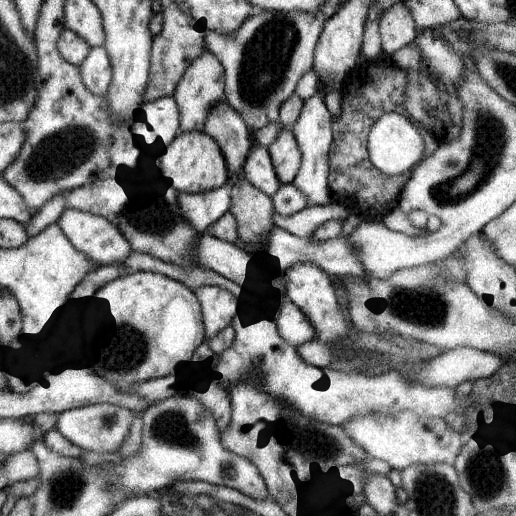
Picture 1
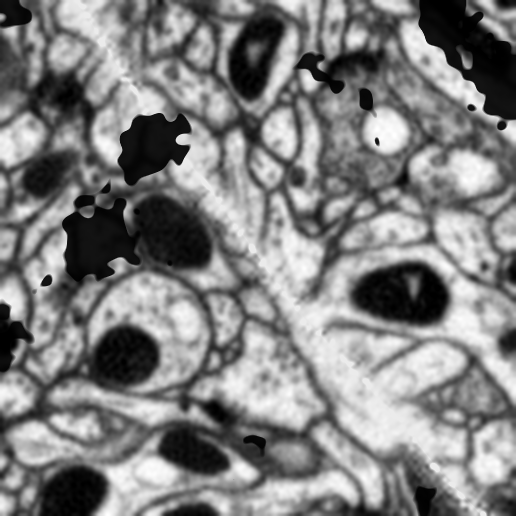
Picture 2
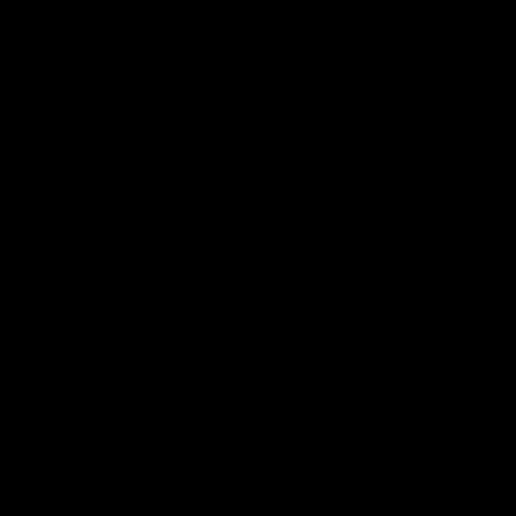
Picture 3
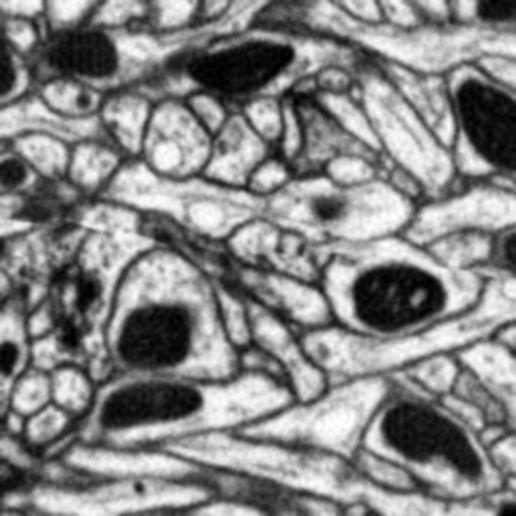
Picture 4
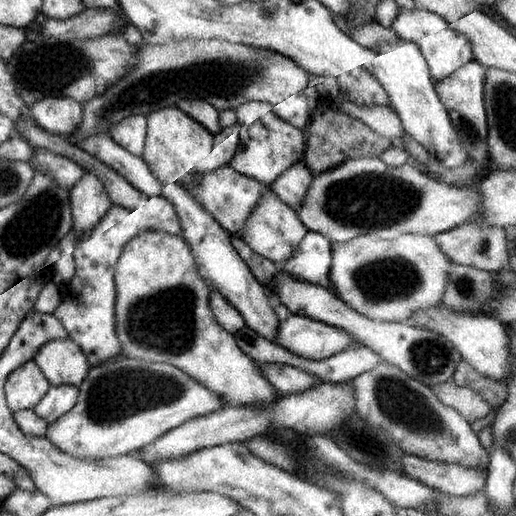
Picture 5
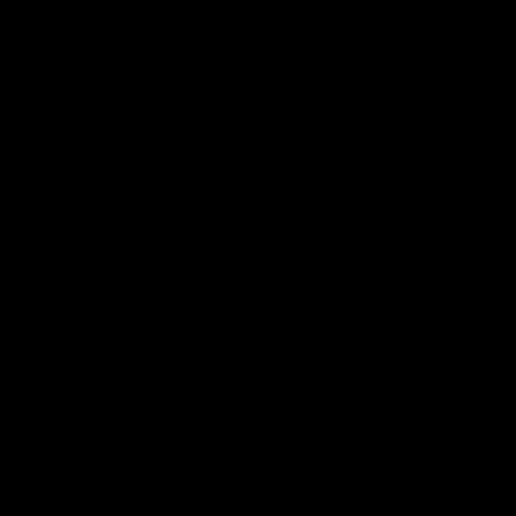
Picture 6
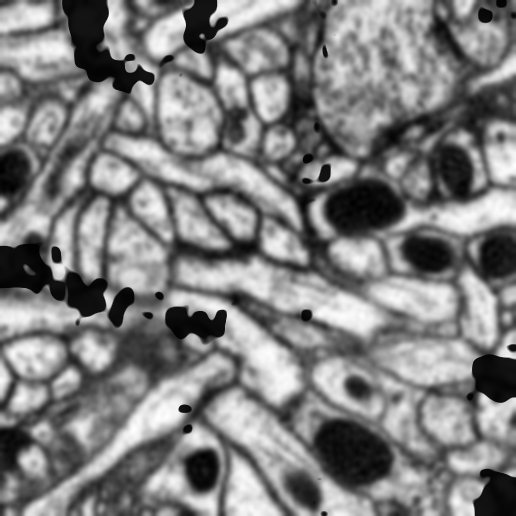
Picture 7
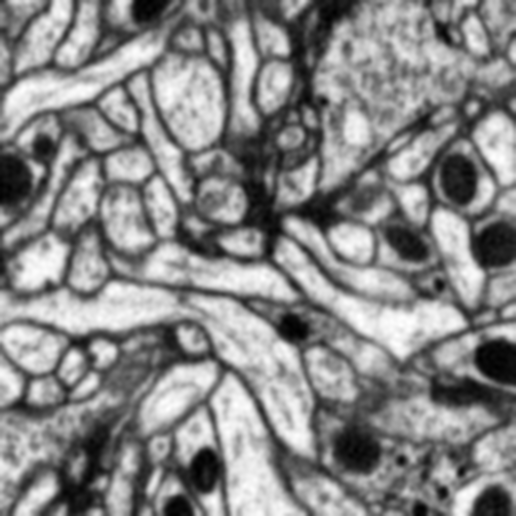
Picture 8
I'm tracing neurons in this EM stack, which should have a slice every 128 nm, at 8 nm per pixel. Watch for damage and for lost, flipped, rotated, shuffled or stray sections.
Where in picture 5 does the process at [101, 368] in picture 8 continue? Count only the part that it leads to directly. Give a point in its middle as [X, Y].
[87, 305]

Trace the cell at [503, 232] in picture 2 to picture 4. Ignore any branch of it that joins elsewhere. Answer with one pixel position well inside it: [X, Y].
[455, 252]

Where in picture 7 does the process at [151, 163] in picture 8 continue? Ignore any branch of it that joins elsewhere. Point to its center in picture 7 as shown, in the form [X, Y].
[109, 176]

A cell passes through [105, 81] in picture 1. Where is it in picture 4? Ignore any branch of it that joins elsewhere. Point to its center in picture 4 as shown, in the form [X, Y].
[67, 97]

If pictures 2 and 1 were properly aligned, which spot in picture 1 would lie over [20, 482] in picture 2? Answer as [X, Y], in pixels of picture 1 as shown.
[14, 475]

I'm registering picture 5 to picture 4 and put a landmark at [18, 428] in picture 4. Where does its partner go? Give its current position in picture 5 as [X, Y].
[15, 417]

